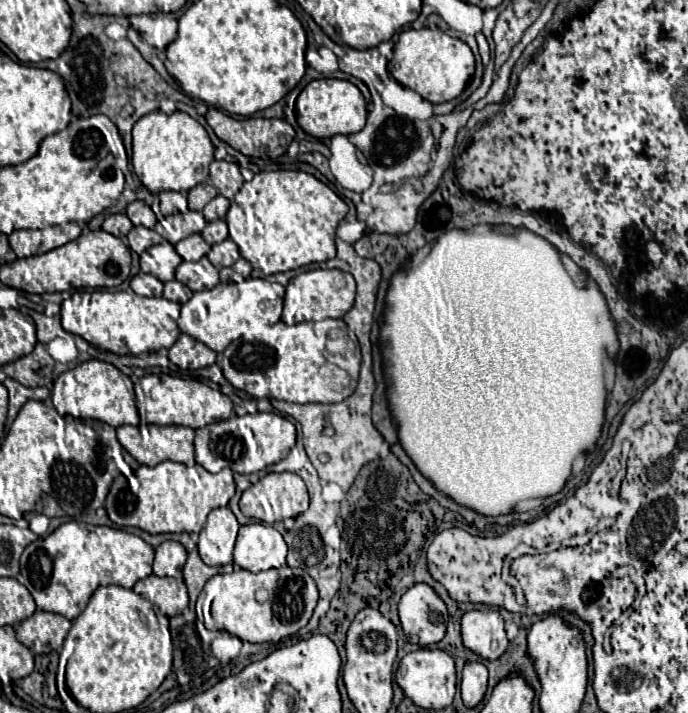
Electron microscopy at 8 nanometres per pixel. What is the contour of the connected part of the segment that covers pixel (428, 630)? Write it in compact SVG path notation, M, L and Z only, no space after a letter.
M426 583L412 585L398 603L402 631L410 643L428 647L446 633L448 609L444 601Z

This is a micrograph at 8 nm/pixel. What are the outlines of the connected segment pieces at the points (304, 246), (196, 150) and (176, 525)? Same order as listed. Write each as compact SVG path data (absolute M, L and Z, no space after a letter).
M300 170L262 171L234 195L226 223L240 255L264 275L336 257L336 229L348 205L314 175Z
M152 111L136 121L132 139L132 167L148 191L186 193L208 179L208 165L214 159L214 145L206 129L188 113L174 111L172 115L166 115L162 111Z
M174 461L158 463L156 467L140 465L136 469L140 481L138 493L120 487L120 477L110 487L106 497L106 513L120 527L138 527L146 533L200 533L206 517L216 507L226 507L236 487L230 469L210 473L200 465L188 467Z

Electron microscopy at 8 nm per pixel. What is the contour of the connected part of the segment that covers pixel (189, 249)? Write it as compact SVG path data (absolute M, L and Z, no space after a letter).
M190 235L176 243L176 251L184 261L200 261L210 251L210 245L202 239L202 235Z

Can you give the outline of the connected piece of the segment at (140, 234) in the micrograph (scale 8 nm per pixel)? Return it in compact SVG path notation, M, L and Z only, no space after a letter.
M134 227L134 229L128 233L128 241L130 241L130 249L132 249L132 251L142 253L142 251L146 251L148 247L160 243L162 237L160 237L154 229L148 229L148 227Z

